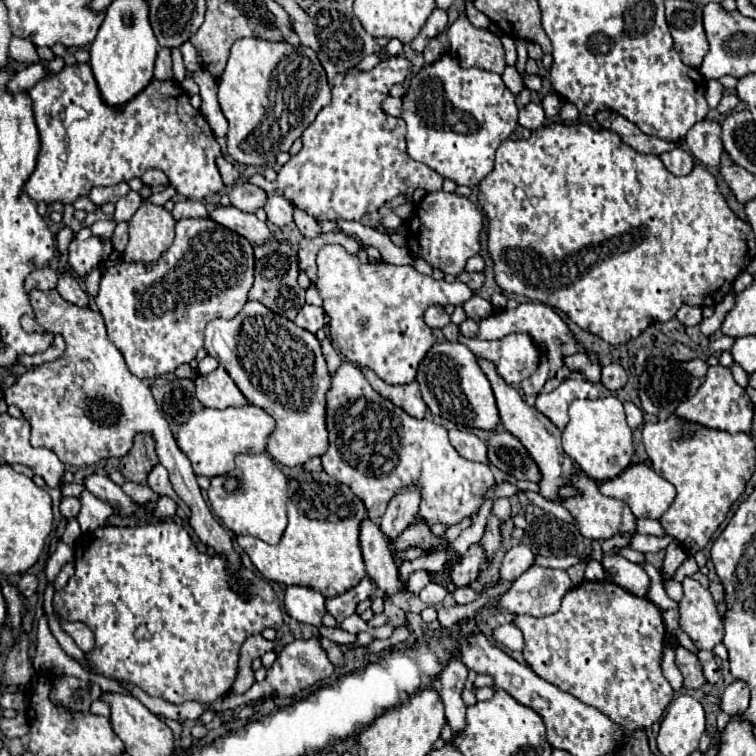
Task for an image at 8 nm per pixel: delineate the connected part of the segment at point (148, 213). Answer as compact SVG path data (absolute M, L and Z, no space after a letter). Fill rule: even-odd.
M143 202L129 220L129 244L123 252L127 262L153 264L175 238L175 218L159 204Z

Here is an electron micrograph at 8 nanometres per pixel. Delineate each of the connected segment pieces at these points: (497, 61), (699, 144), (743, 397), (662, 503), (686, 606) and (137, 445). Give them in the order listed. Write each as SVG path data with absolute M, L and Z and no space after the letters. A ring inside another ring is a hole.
M459 16L445 36L435 36L423 50L425 62L435 62L443 48L455 48L459 52L459 60L463 60L463 68L483 68L489 72L503 74L505 70L505 52L499 38L489 30L473 28L467 16Z
M701 120L699 124L695 124L687 132L687 136L683 138L683 144L689 146L689 150L693 152L693 156L701 164L705 164L709 168L719 168L721 166L723 144L721 144L721 126L719 126L719 122Z
M717 364L717 366L709 366L707 378L703 382L703 386L699 388L699 392L687 400L687 404L681 404L675 410L677 416L691 420L691 422L699 422L707 428L715 428L715 430L725 430L725 432L751 432L751 420L753 420L753 404L749 400L749 396L745 394L745 390L733 380L733 374L729 368Z
M631 464L617 478L601 482L599 484L599 492L603 496L611 496L611 498L623 500L637 518L653 518L653 520L659 520L663 516L663 512L675 500L675 486L671 482L667 482L663 476L655 474L649 464Z
M683 580L683 600L679 602L679 624L681 630L693 640L697 648L713 650L723 640L723 618L717 610L707 588L697 580Z
M137 434L133 448L121 458L119 472L125 476L125 480L145 484L147 474L151 468L159 462L155 452L155 440L151 434Z

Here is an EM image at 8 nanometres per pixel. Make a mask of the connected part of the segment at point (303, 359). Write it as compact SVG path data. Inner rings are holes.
M247 302L239 316L207 324L205 350L227 370L249 404L263 408L275 420L275 430L267 440L267 452L279 464L303 466L309 458L321 456L327 450L323 412L331 376L315 334L259 302Z

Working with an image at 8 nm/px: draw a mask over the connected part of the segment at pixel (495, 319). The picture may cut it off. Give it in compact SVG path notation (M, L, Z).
M523 302L515 310L497 310L491 316L487 316L485 320L479 322L479 332L477 332L479 340L501 340L509 334L527 334L535 342L535 346L539 348L539 352L543 356L543 362L537 366L537 370L527 380L521 382L521 390L525 392L525 396L539 394L543 384L549 380L549 376L551 374L555 376L563 368L565 356L583 352L583 344L571 334L569 326L561 320L561 316L551 306L545 306L541 302L539 304Z

